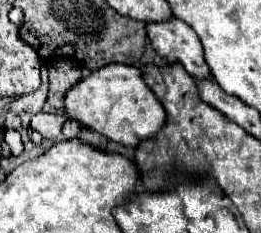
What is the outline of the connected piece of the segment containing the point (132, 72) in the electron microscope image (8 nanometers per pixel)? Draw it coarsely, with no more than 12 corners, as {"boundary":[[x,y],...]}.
{"boundary":[[108,64],[70,88],[68,118],[128,148],[166,112],[140,68]]}

